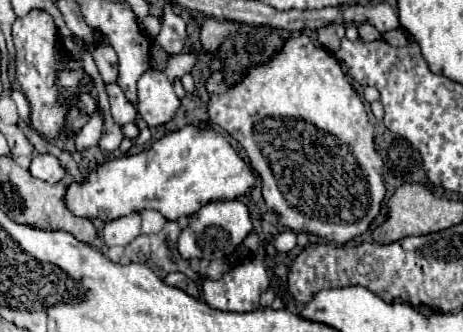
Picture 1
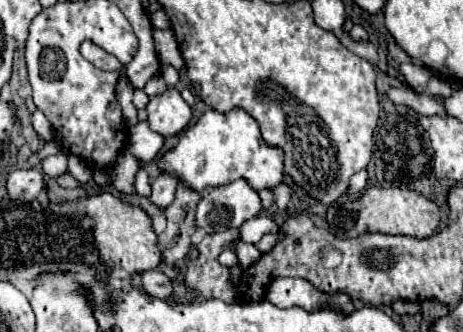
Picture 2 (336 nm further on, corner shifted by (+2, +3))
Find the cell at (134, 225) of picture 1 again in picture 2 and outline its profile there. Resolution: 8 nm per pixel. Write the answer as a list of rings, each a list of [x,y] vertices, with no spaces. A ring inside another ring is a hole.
[[[161,173],[155,183],[153,183],[153,193],[151,193],[151,201],[159,207],[167,207],[173,203],[175,199],[175,191],[179,187],[179,177],[173,173]]]

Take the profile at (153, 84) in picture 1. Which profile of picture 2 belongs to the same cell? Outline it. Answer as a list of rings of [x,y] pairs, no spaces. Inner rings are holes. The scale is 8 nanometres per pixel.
[[[167,89],[153,97],[147,105],[147,113],[149,127],[163,137],[179,135],[191,121],[191,107],[183,101],[177,89]]]

